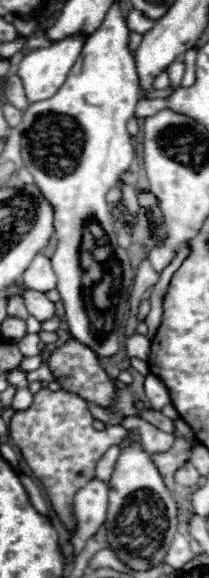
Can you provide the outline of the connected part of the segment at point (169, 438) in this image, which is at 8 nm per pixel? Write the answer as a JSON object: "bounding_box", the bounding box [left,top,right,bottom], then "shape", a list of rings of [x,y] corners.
{"bounding_box":[122,417,174,455],"shape":[[[126,417],[122,425],[124,425],[126,429],[130,429],[130,431],[134,431],[134,433],[138,431],[140,443],[142,443],[144,451],[150,453],[150,455],[154,455],[154,453],[164,453],[164,451],[168,451],[168,449],[172,447],[172,443],[174,443],[174,435],[160,431],[158,427],[150,425],[148,421],[144,421],[144,419],[140,419],[140,417]]]}

